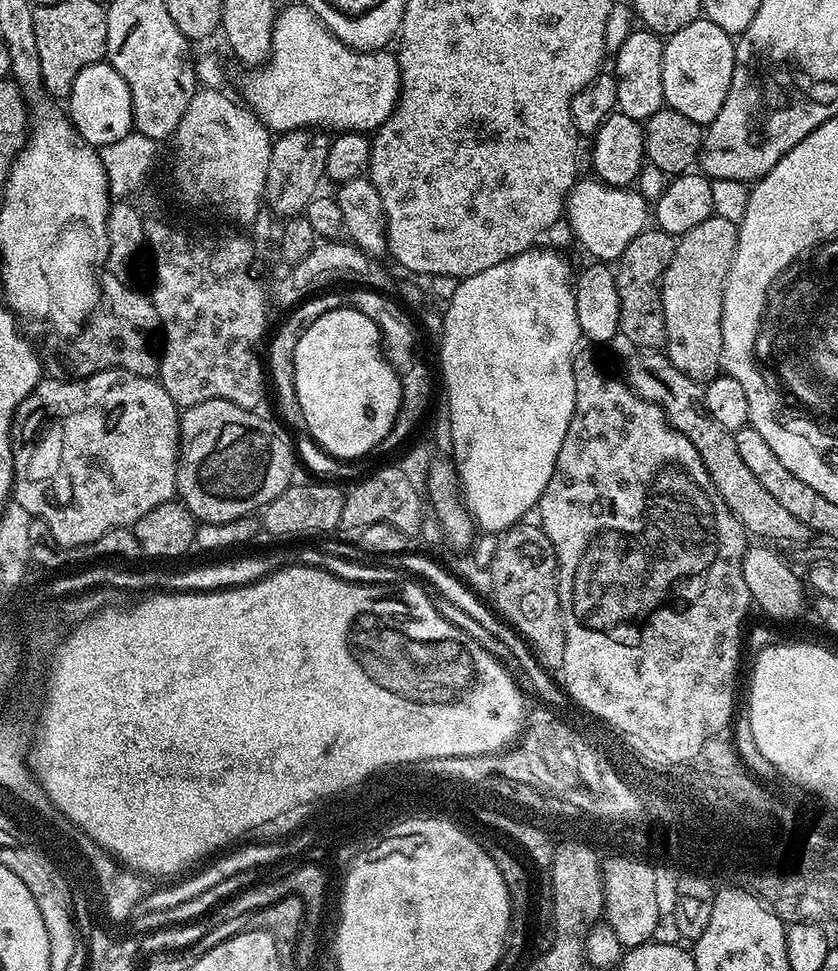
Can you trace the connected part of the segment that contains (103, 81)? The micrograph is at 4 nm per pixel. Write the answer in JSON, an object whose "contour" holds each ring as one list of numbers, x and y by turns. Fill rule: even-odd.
{"contour":[[107,62,91,64,74,78,72,89,66,101,66,111,72,127,93,148,101,150,111,143,133,132,132,99,130,86]]}

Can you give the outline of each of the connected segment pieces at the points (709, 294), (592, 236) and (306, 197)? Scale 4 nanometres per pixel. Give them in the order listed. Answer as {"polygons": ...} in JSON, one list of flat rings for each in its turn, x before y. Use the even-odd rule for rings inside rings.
{"polygons":[[[710,215,706,222,698,222,694,230,676,240,676,249,664,275,660,293,668,335,666,355,682,374,697,382,710,381,722,372,722,294,739,240,737,224]],[[581,179,568,194,566,217,572,227,575,243,584,247,596,262,616,262,630,246,630,242,643,232,650,220,650,204,631,187,612,188,601,180]],[[299,128,273,139,270,166,264,179,264,200,278,217,301,215,321,191,320,179,323,181,326,176,329,143,329,137,314,128]]]}

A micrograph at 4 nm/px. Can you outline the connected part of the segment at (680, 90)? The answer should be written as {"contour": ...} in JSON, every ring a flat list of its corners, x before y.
{"contour":[[706,18,690,22,690,26,682,26,682,30,664,40,662,86,665,105,686,114,686,118,702,126,711,124,726,102,726,94,734,78,735,61,736,45,722,26,714,26,714,22]]}

